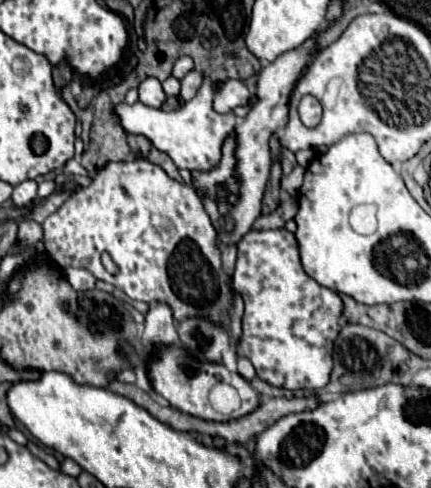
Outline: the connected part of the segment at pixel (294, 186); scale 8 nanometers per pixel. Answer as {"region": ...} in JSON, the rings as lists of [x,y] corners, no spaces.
{"region":[[[294,167],[294,171],[288,175],[288,177],[284,177],[282,179],[282,189],[284,191],[288,191],[290,195],[296,195],[298,193],[298,189],[300,189],[300,185],[303,184],[305,169],[304,167]]]}

